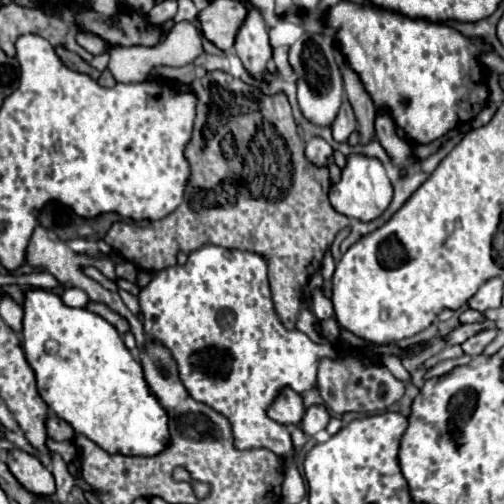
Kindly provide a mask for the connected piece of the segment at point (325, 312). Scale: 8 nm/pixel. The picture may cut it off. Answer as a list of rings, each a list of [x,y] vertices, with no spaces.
[[[315,288],[313,292],[313,306],[311,306],[313,314],[319,318],[319,320],[327,320],[333,316],[333,304],[331,300],[323,294],[321,288]]]

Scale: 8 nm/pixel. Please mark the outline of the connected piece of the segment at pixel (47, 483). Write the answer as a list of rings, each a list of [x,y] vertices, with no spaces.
[[[13,448],[9,450],[7,466],[25,490],[33,494],[53,494],[55,492],[53,474],[45,470],[45,466],[41,466],[41,462],[33,454]]]

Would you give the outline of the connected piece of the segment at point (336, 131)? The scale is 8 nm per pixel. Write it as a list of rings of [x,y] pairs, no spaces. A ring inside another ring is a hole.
[[[345,98],[343,104],[341,104],[341,108],[339,108],[339,112],[337,112],[335,122],[331,124],[331,128],[333,128],[333,138],[335,138],[337,142],[349,140],[349,134],[355,130],[355,126],[357,126],[357,120],[355,120],[353,108],[351,108],[349,100]]]

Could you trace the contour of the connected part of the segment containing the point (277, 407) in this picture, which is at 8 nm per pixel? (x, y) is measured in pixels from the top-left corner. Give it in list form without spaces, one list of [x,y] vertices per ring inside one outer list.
[[[285,388],[273,402],[273,406],[267,410],[269,418],[277,420],[279,424],[299,424],[301,422],[301,414],[305,414],[305,406],[303,406],[303,398],[291,390]]]

